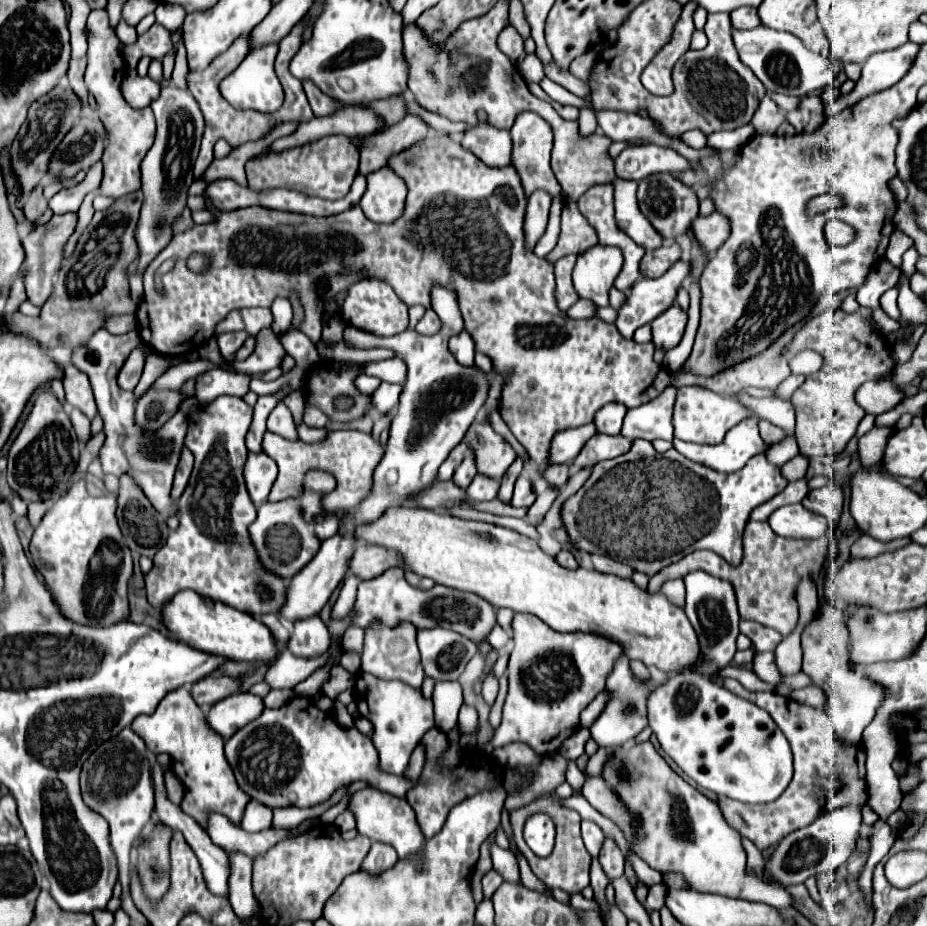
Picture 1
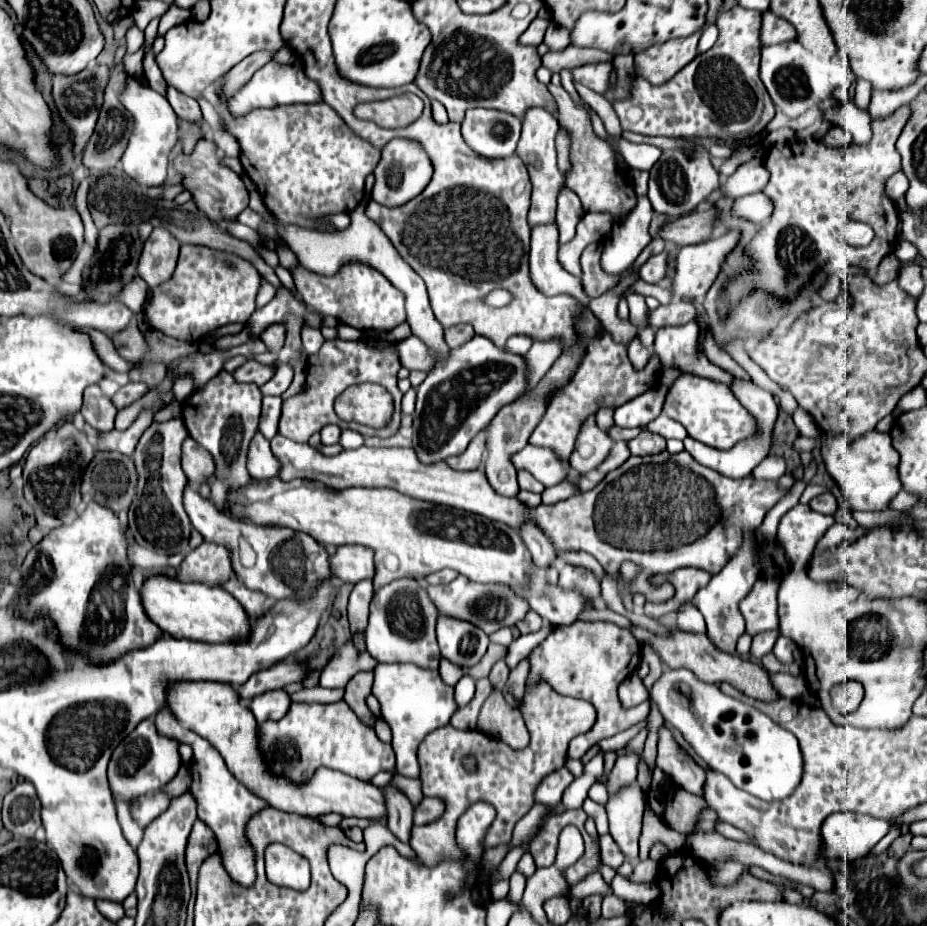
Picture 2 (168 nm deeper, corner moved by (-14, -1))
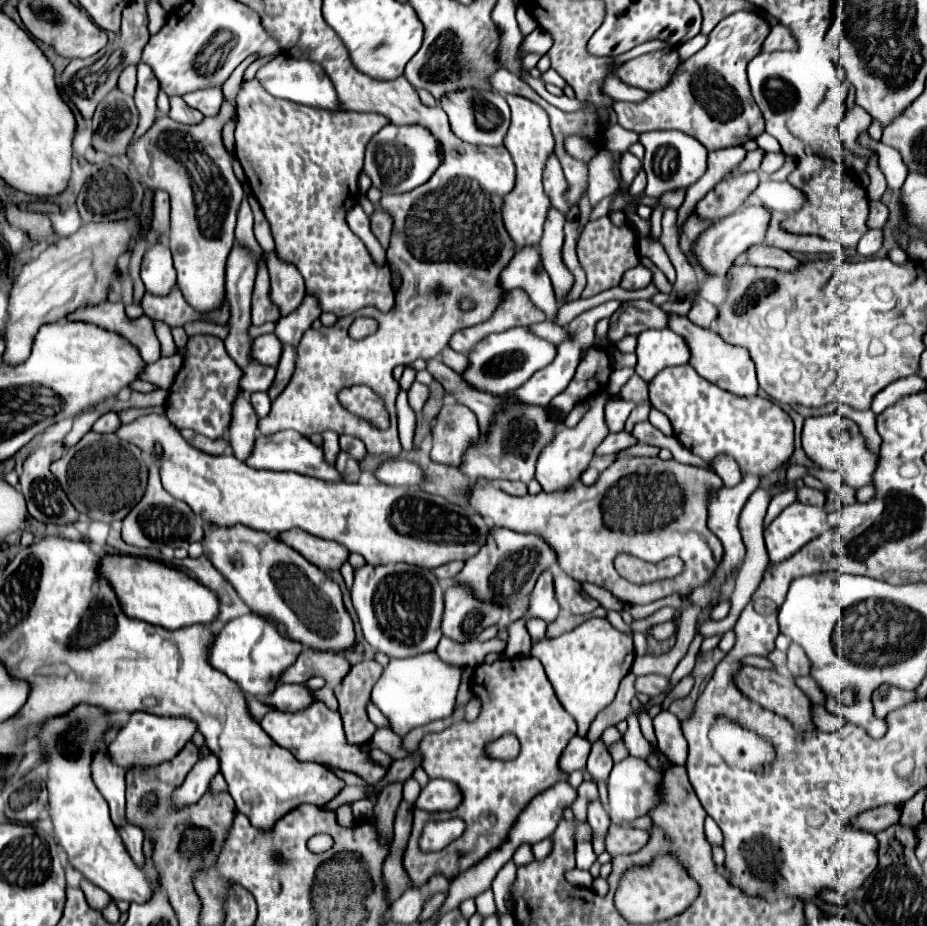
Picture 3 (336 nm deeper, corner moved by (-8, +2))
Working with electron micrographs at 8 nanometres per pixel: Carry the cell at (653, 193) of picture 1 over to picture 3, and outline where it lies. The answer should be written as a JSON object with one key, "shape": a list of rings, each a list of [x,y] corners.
{"shape":[[[650,131],[640,135],[640,143],[646,147],[646,159],[642,163],[648,173],[648,185],[644,189],[646,197],[660,197],[672,189],[688,189],[704,175],[708,151],[694,137],[682,131]]]}

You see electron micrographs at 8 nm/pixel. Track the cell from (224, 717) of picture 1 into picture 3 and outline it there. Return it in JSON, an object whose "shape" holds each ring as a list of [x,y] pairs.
{"shape":[[[282,683],[276,691],[266,699],[266,703],[274,705],[278,711],[302,711],[314,703],[312,691],[300,683]]]}

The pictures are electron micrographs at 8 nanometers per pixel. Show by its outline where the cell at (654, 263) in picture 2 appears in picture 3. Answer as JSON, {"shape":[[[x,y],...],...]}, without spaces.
{"shape":[[[638,265],[638,267],[624,273],[624,277],[620,281],[620,287],[630,291],[630,289],[642,289],[642,287],[646,287],[650,283],[652,283],[652,273],[646,267]]]}

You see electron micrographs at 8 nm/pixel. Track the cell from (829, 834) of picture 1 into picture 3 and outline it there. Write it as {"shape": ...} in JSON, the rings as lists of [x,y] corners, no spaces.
{"shape":[[[880,805],[880,807],[860,813],[854,819],[854,827],[876,835],[876,833],[880,833],[880,829],[886,829],[888,825],[896,823],[900,819],[900,813],[902,813],[900,805]]]}

